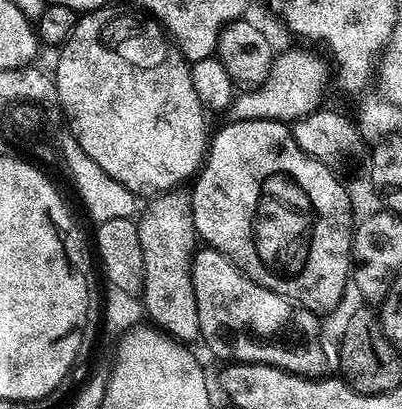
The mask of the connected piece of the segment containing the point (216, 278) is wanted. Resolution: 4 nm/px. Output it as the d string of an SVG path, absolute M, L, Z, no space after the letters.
M201 247L193 254L193 266L191 267L191 283L195 287L195 307L199 307L199 327L201 328L200 340L205 341L205 345L217 357L222 357L222 362L236 363L238 361L250 361L256 365L274 365L280 369L286 369L288 373L300 373L302 376L313 377L325 375L330 372L329 369L329 349L325 346L325 337L321 334L322 318L316 313L312 313L309 309L304 309L295 301L288 301L283 295L279 295L275 291L271 291L267 287L263 287L259 283L255 283L251 278L243 272L239 266L234 263L225 254L219 250L210 247Z

